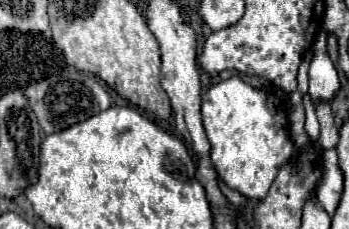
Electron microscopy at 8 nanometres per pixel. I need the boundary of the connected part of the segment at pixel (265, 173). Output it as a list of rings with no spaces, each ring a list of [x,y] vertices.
[[[229,77],[225,81],[219,81],[209,91],[203,93],[201,113],[203,113],[205,133],[211,141],[211,161],[213,161],[213,167],[217,169],[219,177],[225,181],[225,185],[229,189],[243,193],[247,199],[261,201],[267,195],[271,183],[275,181],[275,177],[279,173],[279,165],[283,165],[283,161],[287,161],[287,157],[295,157],[295,153],[297,153],[297,149],[287,133],[287,129],[289,129],[287,113],[285,113],[281,99],[273,93],[251,87],[249,83],[245,83],[239,77]]]

